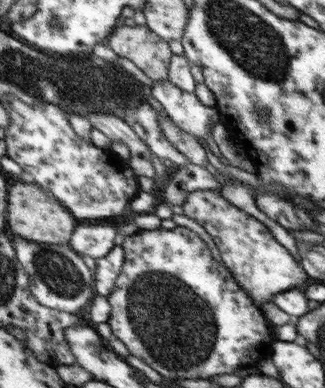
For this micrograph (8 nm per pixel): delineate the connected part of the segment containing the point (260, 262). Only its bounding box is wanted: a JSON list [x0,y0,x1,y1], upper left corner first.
[182,189,307,312]

